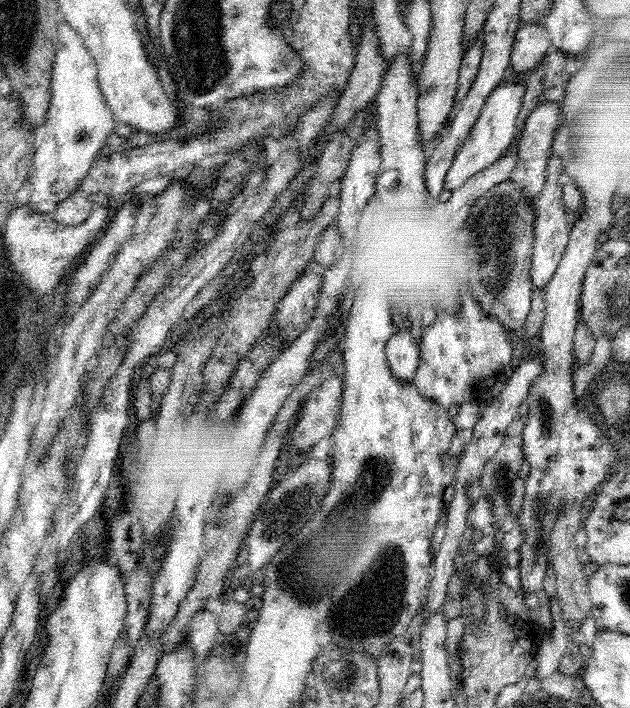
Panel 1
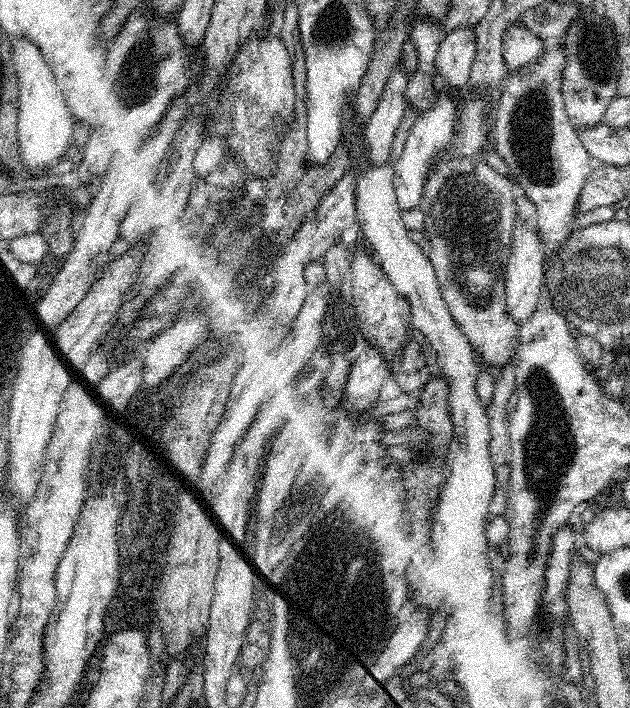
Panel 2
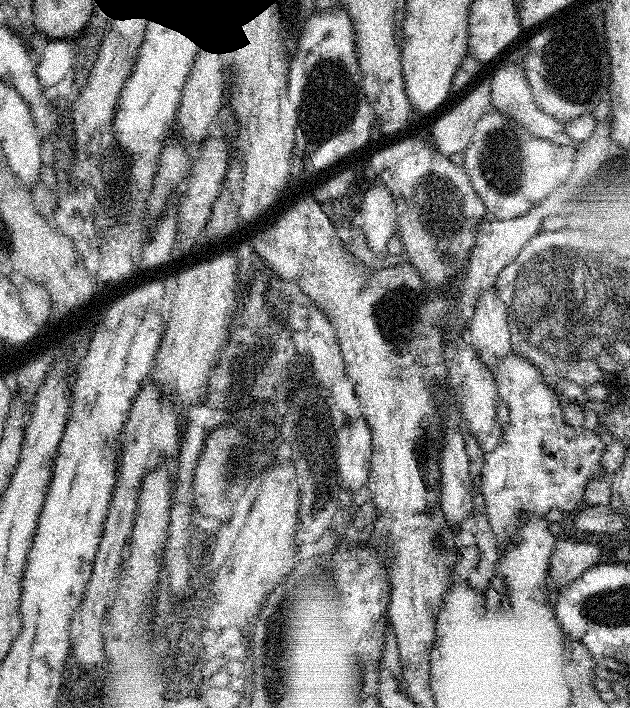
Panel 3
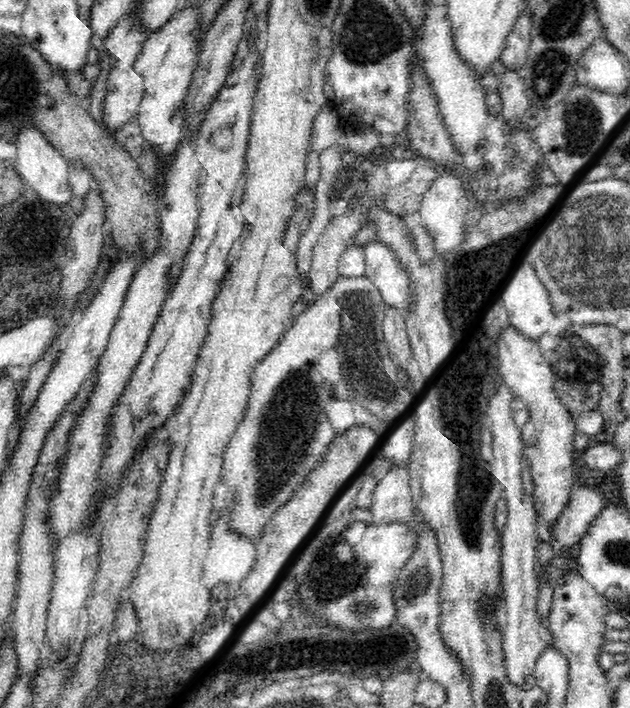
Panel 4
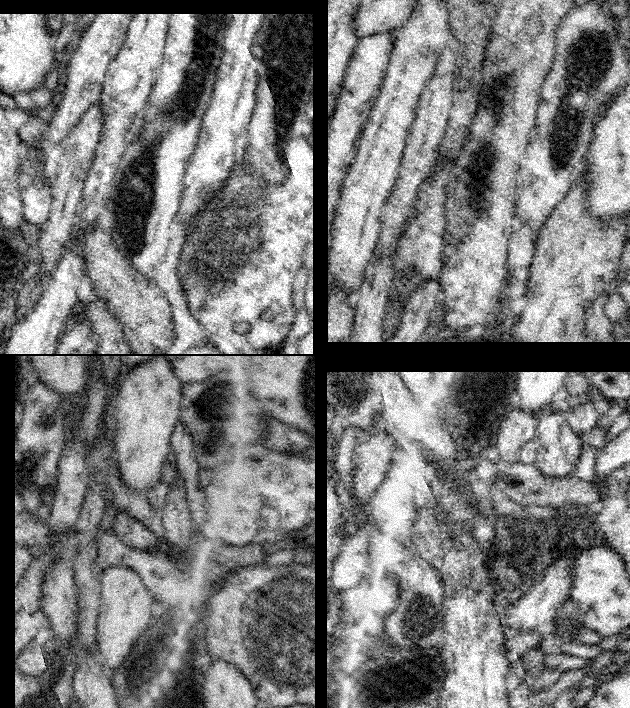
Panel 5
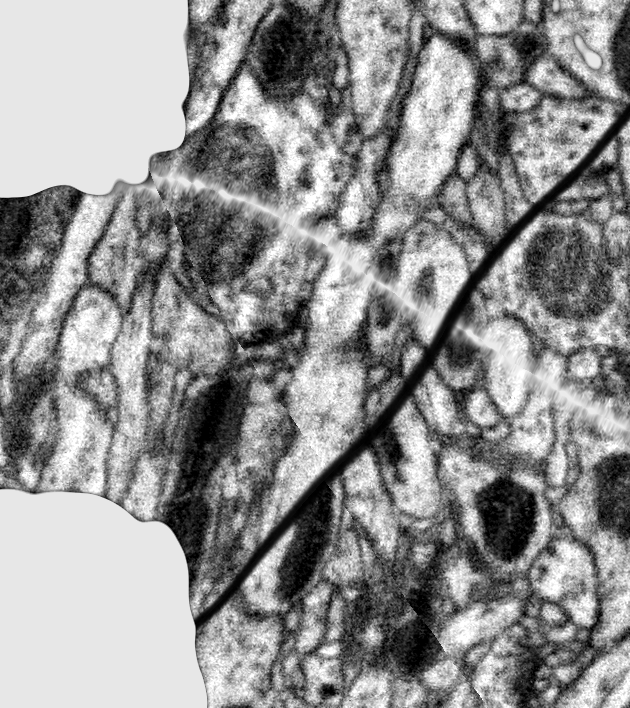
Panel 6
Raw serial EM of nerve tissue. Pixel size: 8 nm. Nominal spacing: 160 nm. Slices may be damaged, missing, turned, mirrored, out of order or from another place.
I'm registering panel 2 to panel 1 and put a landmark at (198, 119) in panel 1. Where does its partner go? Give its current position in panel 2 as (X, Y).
(157, 131)

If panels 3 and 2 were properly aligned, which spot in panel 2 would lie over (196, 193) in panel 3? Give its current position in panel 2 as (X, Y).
(197, 98)

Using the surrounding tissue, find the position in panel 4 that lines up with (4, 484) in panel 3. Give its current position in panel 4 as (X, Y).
(52, 411)

